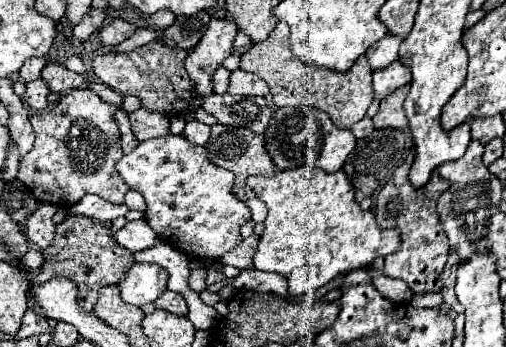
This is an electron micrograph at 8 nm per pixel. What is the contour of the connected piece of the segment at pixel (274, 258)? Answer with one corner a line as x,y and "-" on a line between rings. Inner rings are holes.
296,167
280,171
274,177
250,177
248,185
256,191
258,199
268,205
268,217
254,255
254,267
286,277
290,295
312,293
330,283
342,271
368,267
376,257
386,257
400,247
400,233
396,229
380,229
376,217
356,203
356,191
344,171
326,173
318,167

